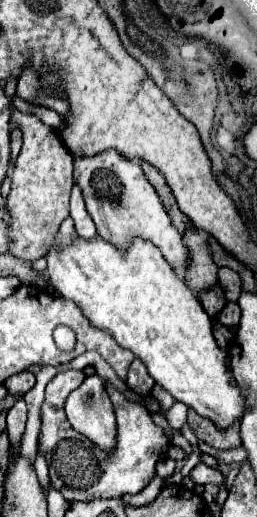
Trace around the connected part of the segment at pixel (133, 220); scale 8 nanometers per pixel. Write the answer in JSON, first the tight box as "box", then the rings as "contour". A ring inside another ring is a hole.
{"box":[74,150,186,274],"contour":[[[104,150],[94,156],[74,156],[74,182],[80,186],[86,210],[104,240],[126,248],[128,240],[134,236],[146,238],[158,246],[170,266],[182,274],[186,264],[186,244],[180,240],[170,216],[164,212],[156,190],[146,180],[140,162],[128,160],[116,150]]]}

